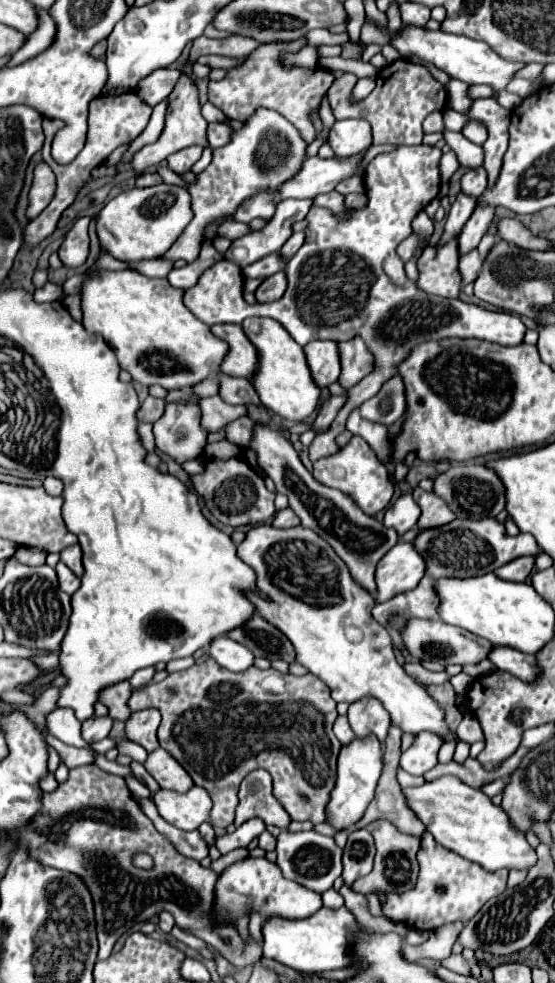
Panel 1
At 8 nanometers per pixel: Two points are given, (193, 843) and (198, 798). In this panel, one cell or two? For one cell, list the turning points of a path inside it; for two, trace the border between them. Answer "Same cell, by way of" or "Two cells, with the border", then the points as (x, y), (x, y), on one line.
Two cells, with the border (153, 799), (159, 814), (169, 824), (187, 832), (198, 830)

